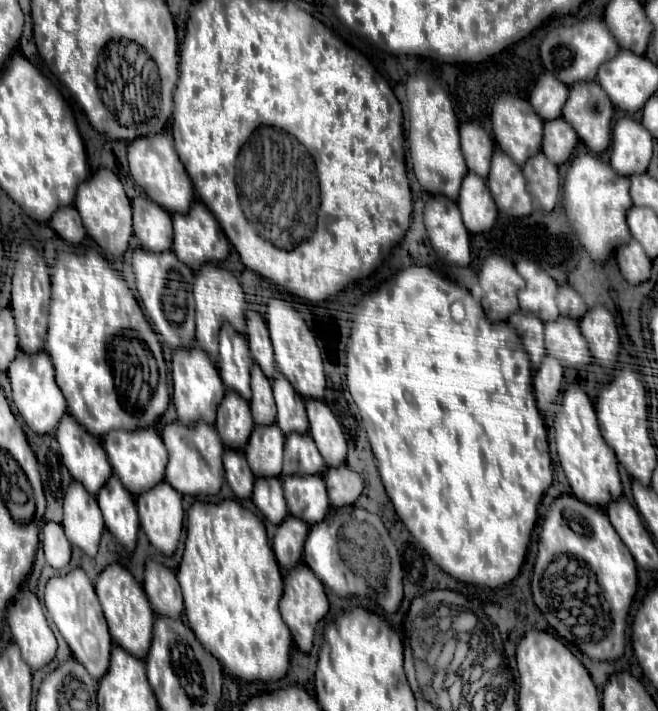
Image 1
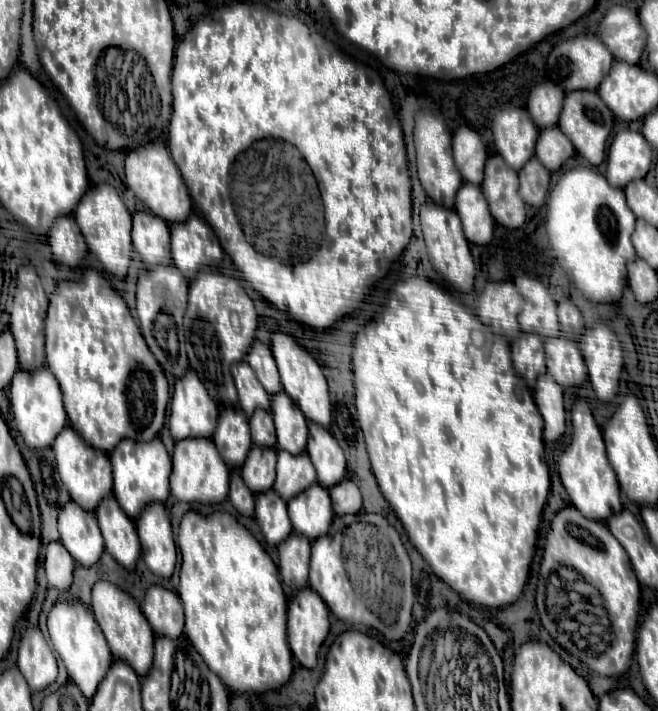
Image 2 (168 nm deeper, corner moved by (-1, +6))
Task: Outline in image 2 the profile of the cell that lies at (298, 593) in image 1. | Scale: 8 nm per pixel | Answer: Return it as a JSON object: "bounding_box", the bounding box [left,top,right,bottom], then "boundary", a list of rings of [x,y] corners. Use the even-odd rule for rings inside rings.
{"bounding_box":[288,588,330,666],"boundary":[[[300,588],[288,602],[288,644],[294,658],[306,666],[316,666],[318,648],[330,630],[330,612],[312,588]]]}

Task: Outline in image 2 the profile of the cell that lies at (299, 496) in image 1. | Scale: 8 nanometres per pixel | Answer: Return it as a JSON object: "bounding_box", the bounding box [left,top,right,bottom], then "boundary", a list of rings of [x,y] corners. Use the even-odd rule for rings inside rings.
{"bounding_box":[288,482,334,540],"boundary":[[[318,482],[312,484],[304,492],[288,500],[288,514],[292,520],[294,532],[306,536],[308,540],[316,540],[318,536],[328,532],[334,518],[328,490]]]}

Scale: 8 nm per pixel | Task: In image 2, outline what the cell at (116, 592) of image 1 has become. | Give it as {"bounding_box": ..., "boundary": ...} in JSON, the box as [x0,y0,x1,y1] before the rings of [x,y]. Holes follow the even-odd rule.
{"bounding_box":[92,580,154,676],"boundary":[[[100,580],[94,584],[94,590],[92,590],[92,612],[108,640],[108,646],[110,646],[114,658],[128,660],[128,664],[140,676],[144,676],[144,672],[148,672],[148,668],[152,666],[154,632],[150,628],[144,612],[140,610],[140,604],[128,592],[118,588],[116,584],[112,584],[108,580]]]}

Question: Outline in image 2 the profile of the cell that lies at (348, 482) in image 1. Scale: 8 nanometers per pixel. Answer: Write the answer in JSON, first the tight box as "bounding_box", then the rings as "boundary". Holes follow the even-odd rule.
{"bounding_box":[328,478,362,514],"boundary":[[[344,478],[340,484],[334,484],[328,492],[336,514],[354,514],[362,510],[360,490],[350,478]]]}

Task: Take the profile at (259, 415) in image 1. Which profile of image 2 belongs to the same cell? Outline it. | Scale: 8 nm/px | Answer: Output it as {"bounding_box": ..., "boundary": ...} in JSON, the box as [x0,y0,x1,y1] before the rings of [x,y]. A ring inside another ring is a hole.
{"bounding_box":[250,408,276,446],"boundary":[[[258,408],[250,416],[250,432],[252,432],[254,444],[274,446],[276,444],[276,430],[274,430],[274,422],[272,422],[272,412]]]}

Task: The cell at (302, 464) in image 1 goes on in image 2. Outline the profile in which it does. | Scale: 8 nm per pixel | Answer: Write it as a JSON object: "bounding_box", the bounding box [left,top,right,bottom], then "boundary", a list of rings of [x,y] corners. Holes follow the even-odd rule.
{"bounding_box":[274,450,316,500],"boundary":[[[280,450],[276,470],[278,476],[274,482],[274,490],[280,492],[284,500],[290,500],[292,496],[308,488],[308,484],[316,482],[316,470],[308,452],[302,452],[300,456],[292,456],[290,452]]]}

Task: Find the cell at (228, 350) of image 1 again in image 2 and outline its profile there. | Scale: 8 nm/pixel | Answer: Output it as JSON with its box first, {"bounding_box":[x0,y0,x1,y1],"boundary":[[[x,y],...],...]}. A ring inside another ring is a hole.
{"bounding_box":[232,362,270,416],"boundary":[[[240,362],[232,366],[232,378],[238,388],[238,400],[240,408],[244,410],[246,416],[250,416],[258,406],[270,408],[270,396],[264,392],[262,384],[258,382],[254,370],[250,368],[248,362]]]}

